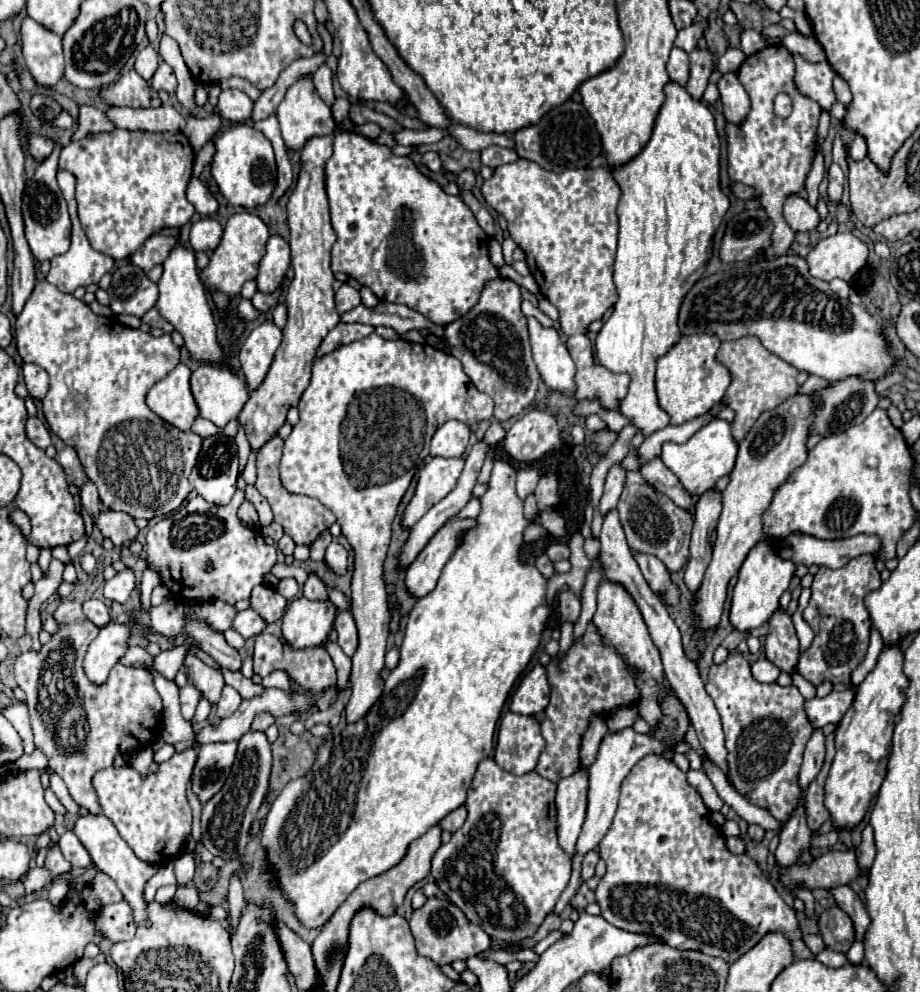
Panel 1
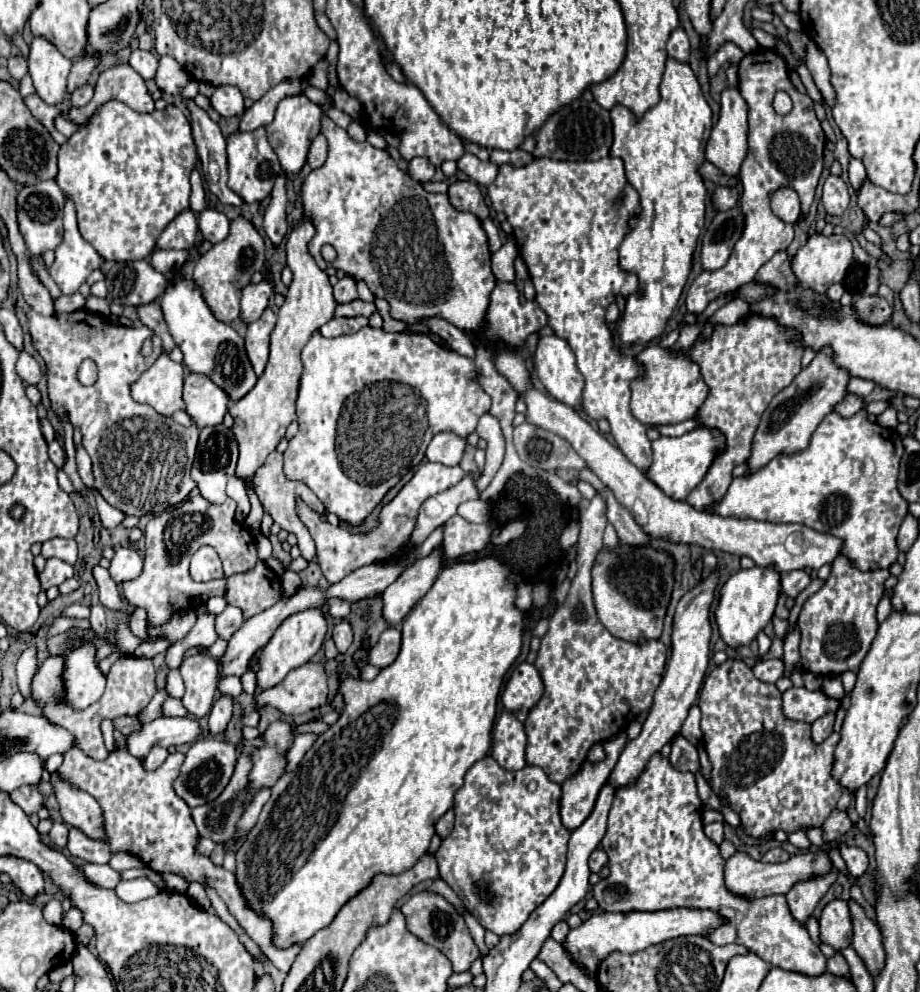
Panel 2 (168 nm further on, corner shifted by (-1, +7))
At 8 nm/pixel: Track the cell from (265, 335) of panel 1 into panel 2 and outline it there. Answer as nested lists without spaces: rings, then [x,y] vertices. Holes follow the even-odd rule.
[[[266,308],[264,314],[256,322],[252,322],[246,332],[246,352],[258,376],[264,372],[268,362],[268,342],[274,326],[276,326],[276,314],[270,308]]]

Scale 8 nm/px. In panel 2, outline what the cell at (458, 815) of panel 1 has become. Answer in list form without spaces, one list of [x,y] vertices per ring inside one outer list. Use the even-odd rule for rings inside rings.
[[[448,810],[448,812],[438,820],[438,824],[436,824],[436,834],[438,834],[440,838],[446,838],[446,836],[452,832],[452,826],[454,826],[454,812]]]

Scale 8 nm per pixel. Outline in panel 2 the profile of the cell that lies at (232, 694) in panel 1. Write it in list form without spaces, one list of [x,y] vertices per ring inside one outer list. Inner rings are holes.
[[[220,696],[216,702],[214,702],[214,706],[212,706],[212,712],[210,712],[210,716],[208,716],[208,732],[212,734],[212,736],[216,736],[216,734],[224,734],[224,730],[226,730],[226,726],[228,726],[228,722],[230,722],[230,718],[232,718],[232,698],[228,698],[228,696]]]

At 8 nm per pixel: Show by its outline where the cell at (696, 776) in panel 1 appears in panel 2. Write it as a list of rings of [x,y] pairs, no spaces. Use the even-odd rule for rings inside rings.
[[[678,734],[672,742],[672,752],[668,756],[670,764],[676,768],[676,770],[684,770],[684,772],[697,773],[700,768],[699,754],[698,750],[682,736]]]

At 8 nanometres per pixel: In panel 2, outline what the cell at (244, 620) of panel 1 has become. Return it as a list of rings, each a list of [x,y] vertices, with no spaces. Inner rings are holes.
[[[226,606],[226,610],[216,616],[216,632],[220,638],[228,640],[234,634],[234,630],[242,626],[242,622],[244,622],[242,610],[238,610],[236,606]]]

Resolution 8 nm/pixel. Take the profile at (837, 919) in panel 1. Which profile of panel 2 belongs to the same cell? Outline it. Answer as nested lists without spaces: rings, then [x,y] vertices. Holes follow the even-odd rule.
[[[832,900],[824,906],[820,916],[820,940],[836,950],[848,948],[852,942],[852,916],[848,902]]]

